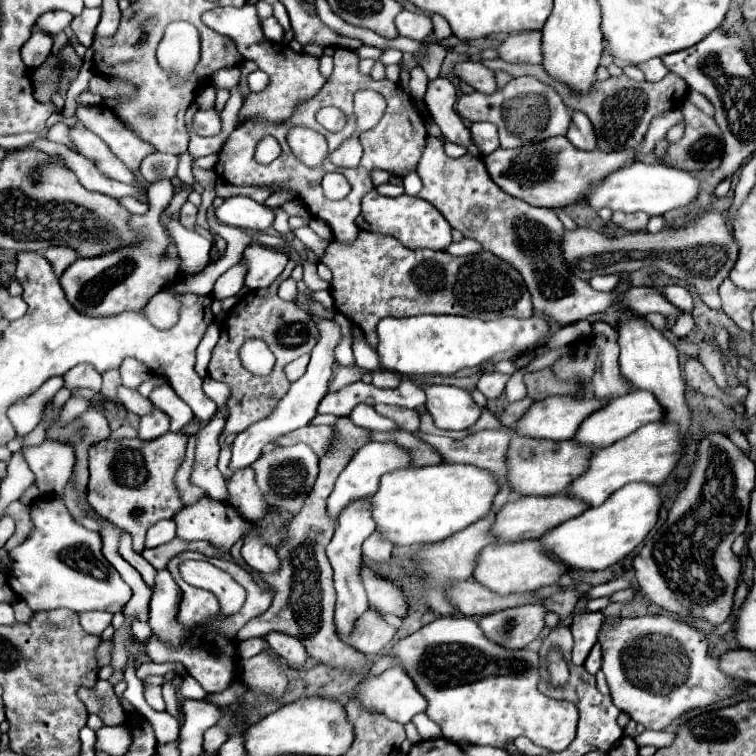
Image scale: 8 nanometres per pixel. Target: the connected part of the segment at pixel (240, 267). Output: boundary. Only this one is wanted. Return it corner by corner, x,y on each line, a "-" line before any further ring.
240,260
238,264
234,264
232,268
228,268
214,284
214,296
218,300
224,300
228,296
236,296
240,292
240,288
244,286
244,276
246,276
246,264

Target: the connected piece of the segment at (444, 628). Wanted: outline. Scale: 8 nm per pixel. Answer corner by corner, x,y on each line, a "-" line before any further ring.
466,616
438,618
432,624
414,632
412,636
400,640
390,654
398,656
398,664
404,666
404,670
416,682
418,690
428,700
426,714
436,724
440,724
446,740
452,740
456,744
462,740
468,740
470,744
486,744
486,746
504,748
508,740
526,736
534,744
544,746
546,750
558,752
568,748
576,736
578,708
570,702
552,700
538,690
538,682
540,682
538,652
524,650
524,648
508,650
508,648
500,648
498,644
492,644
484,636
484,632
480,632
480,626
472,618
466,618

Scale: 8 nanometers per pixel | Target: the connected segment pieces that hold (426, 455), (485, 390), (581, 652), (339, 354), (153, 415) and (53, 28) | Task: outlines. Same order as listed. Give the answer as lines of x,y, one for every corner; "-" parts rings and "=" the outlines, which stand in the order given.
372,432
372,440
376,442
396,442
404,446
414,460
414,466
430,466
430,464
442,464
444,458
424,440
414,436
412,432
394,432
394,434
384,434
384,432
=
486,372
486,374
482,374
480,380
478,380
478,390
480,390
488,400
498,398
498,396
504,392
504,386
506,386
508,378
510,378
510,376
500,374
500,372
=
584,612
576,614
572,620
572,636
574,636
574,648
572,648
572,662
574,664
584,664
588,652
598,640
602,624
602,612
=
340,312
334,314
334,322
342,332
342,340
334,348
336,362
340,366
350,366
350,364
354,364
354,356
352,356
352,340
354,340
352,338
352,322
348,322
348,318
344,314
340,314
=
154,408
150,414
140,416
138,434
142,440
152,440
152,438
168,432
168,428
170,428
168,414
164,414
160,408
=
56,10
56,12
46,12
44,16
38,18
38,28
42,32
48,32
48,34
58,34
62,32
72,20
72,14
70,12
64,12
64,10

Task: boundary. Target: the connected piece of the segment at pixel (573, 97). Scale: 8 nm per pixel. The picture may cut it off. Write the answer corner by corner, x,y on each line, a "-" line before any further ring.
496,58
496,60
482,60
482,62
488,64
488,68
492,68
494,72
506,72
512,78
534,76
540,82
550,84
562,96
562,100
564,100
564,104
568,108
580,110
586,116
590,116
590,122
594,124
594,130
596,130
596,136
598,136
600,150
626,150
626,148
634,148
636,144
640,144
644,140
650,120
656,114
664,112
664,110
670,110
674,106
682,106
682,102
684,102
684,98
688,94
686,82
680,76
672,74
672,72
666,74
660,82
654,82
654,84
652,82
634,82
628,76
608,78
606,82
596,82
586,96
580,96
580,94
570,92
560,82
556,84
556,80
552,80
540,64
538,66
532,66
532,64
508,64
508,62
500,60
500,58

